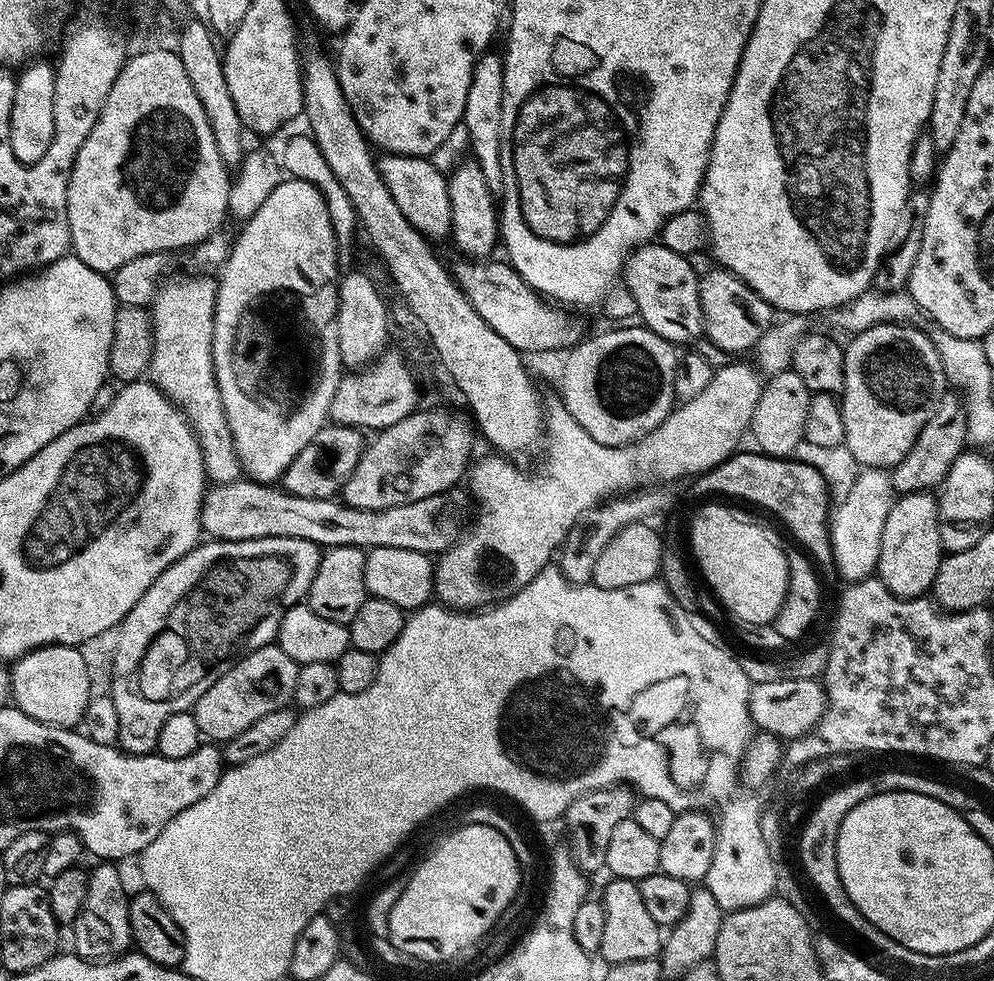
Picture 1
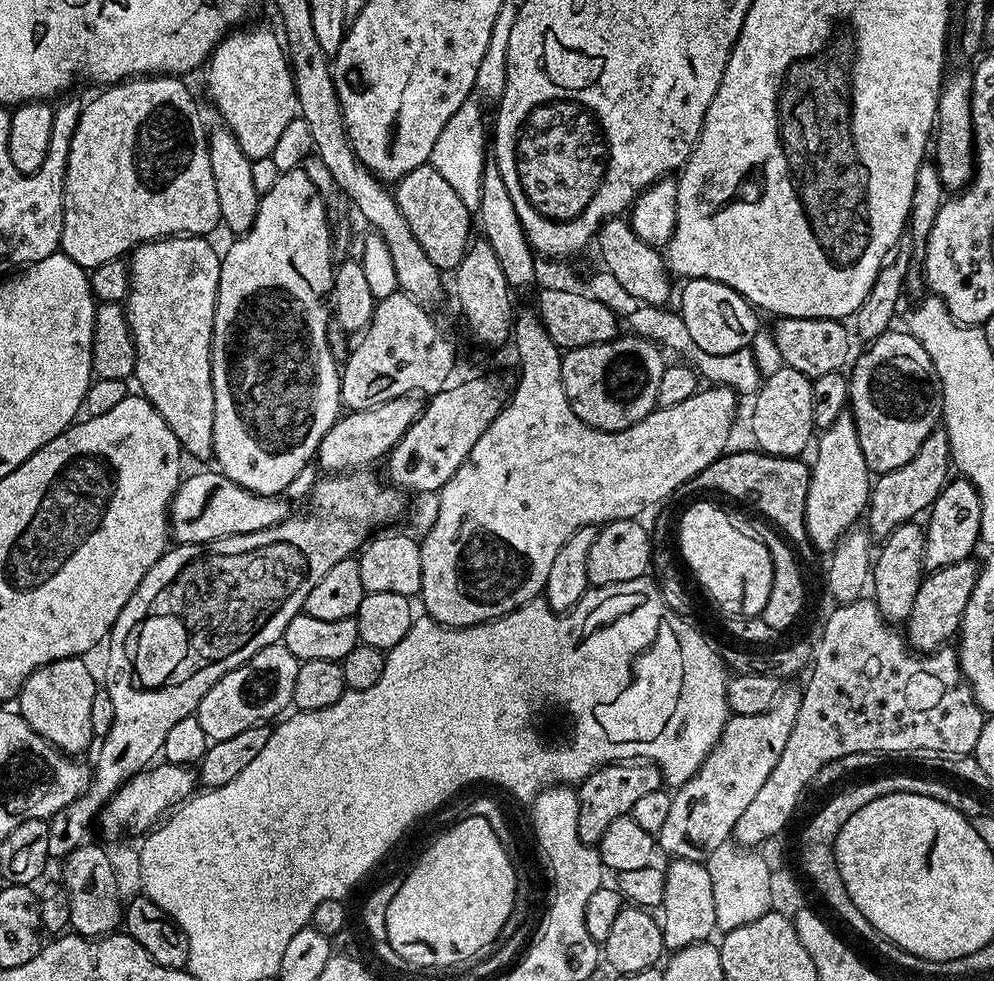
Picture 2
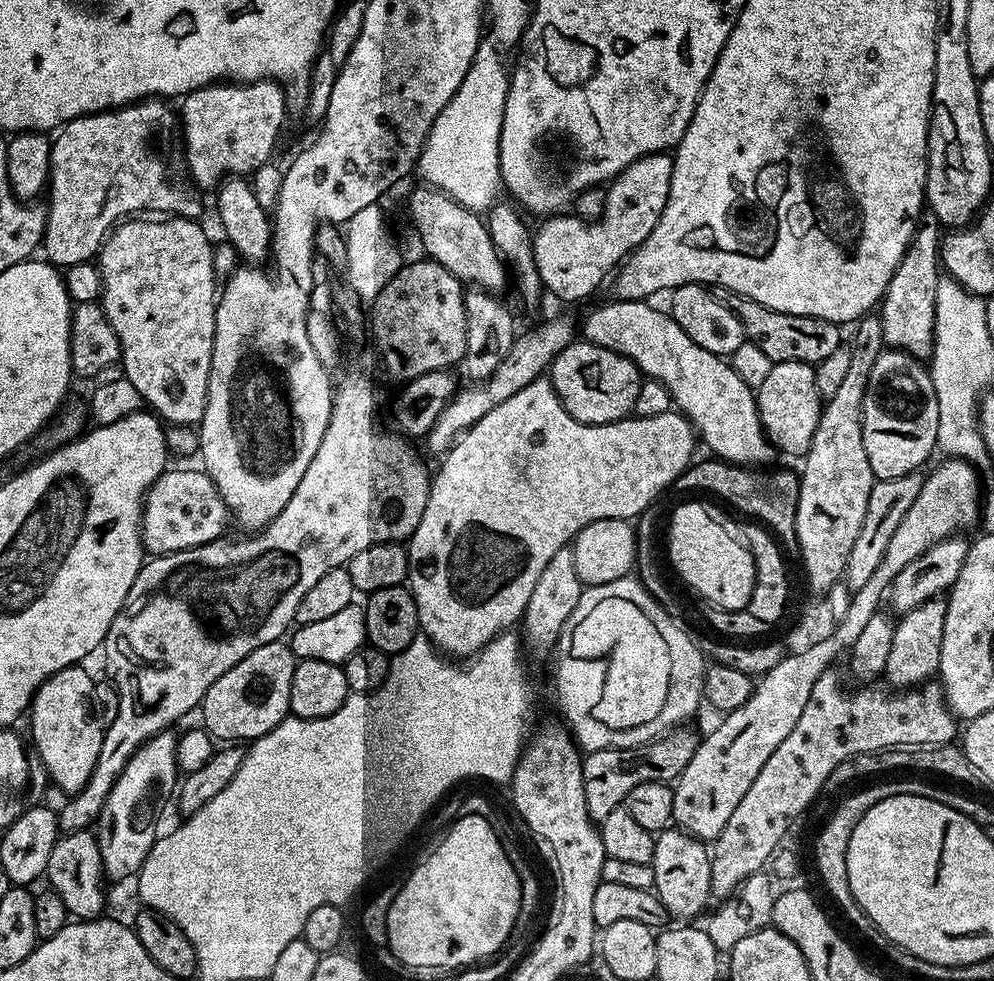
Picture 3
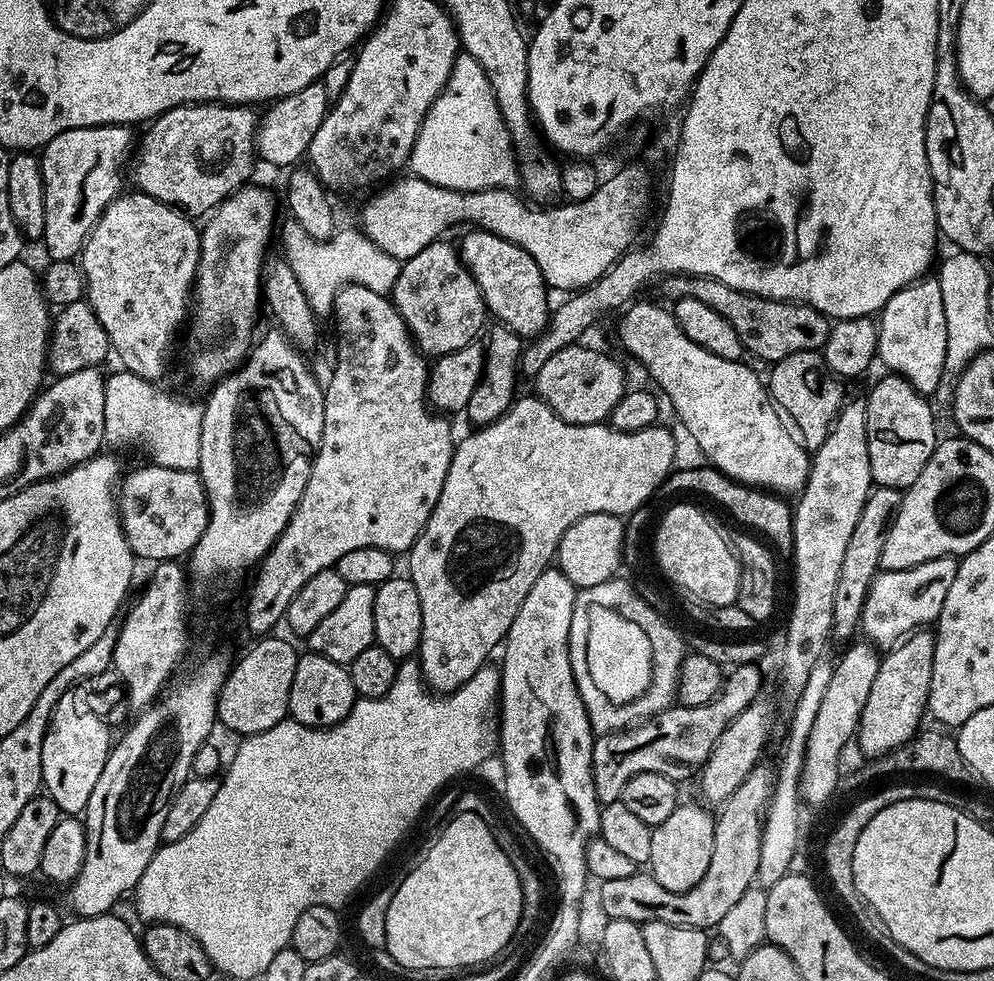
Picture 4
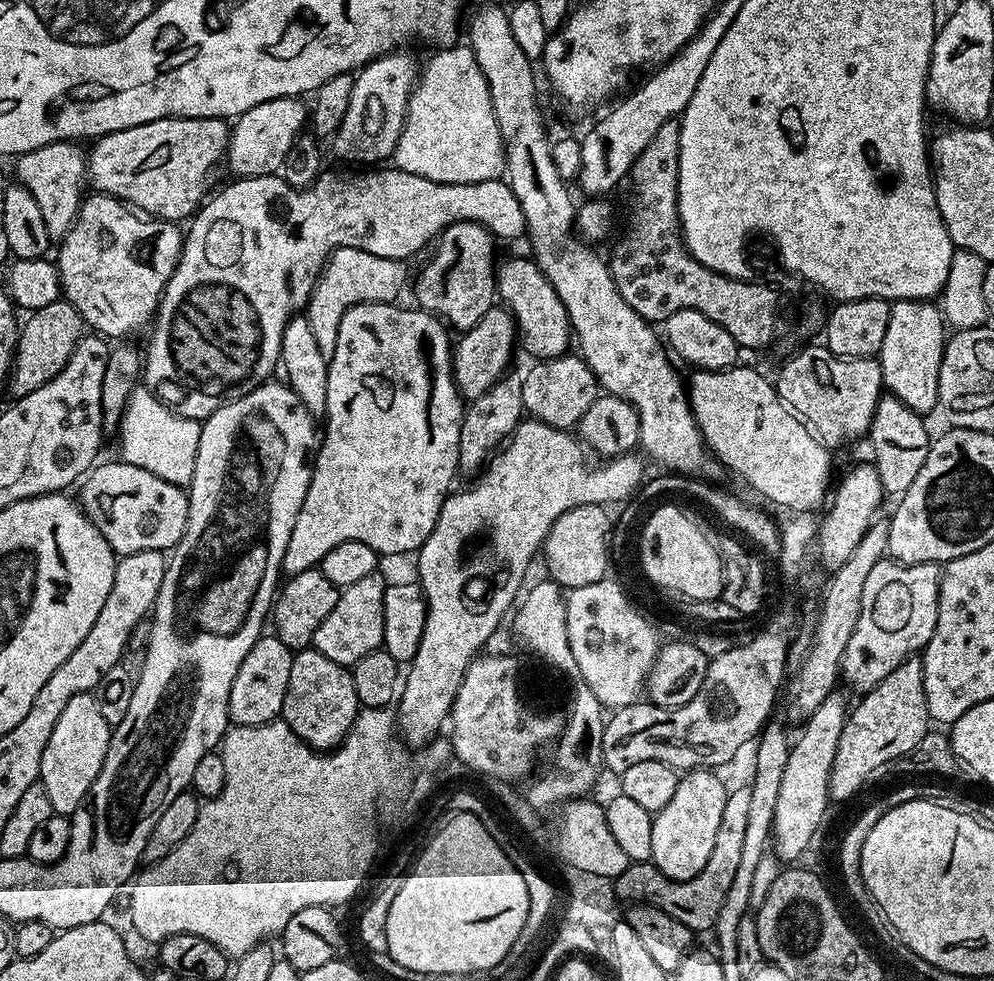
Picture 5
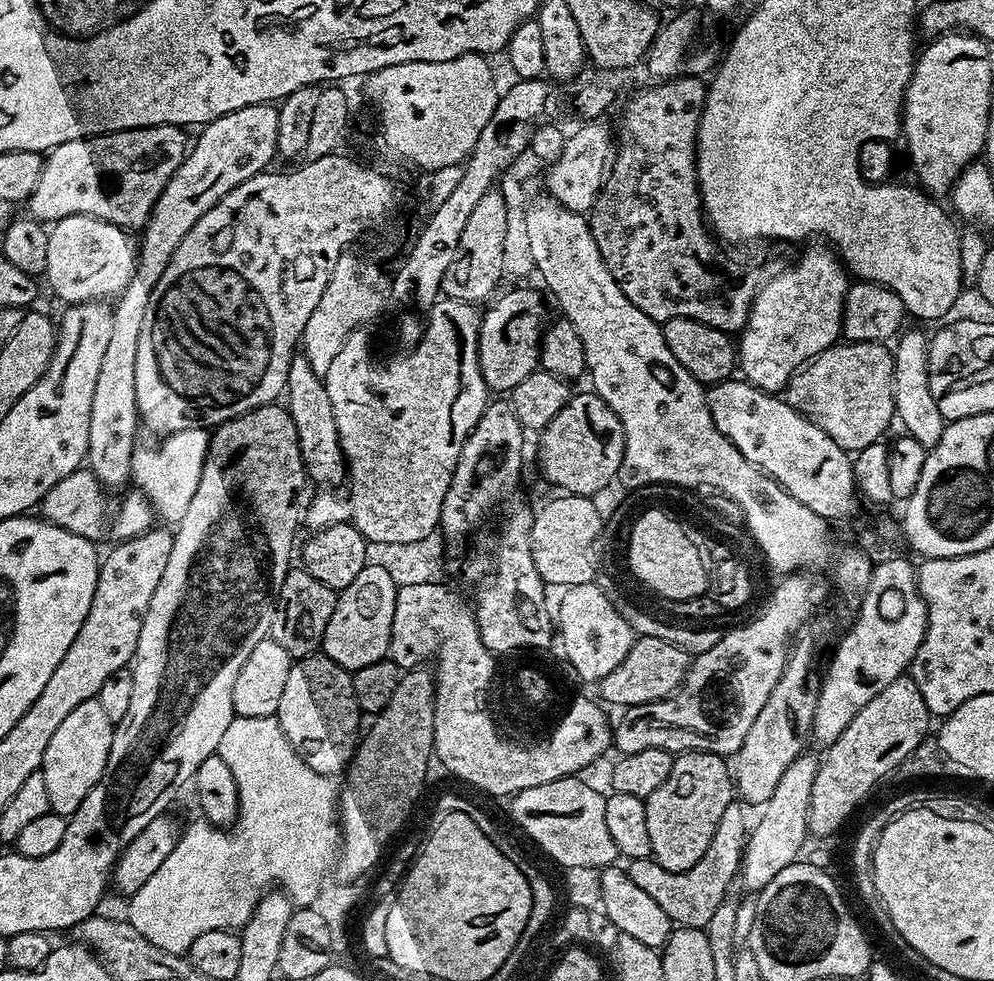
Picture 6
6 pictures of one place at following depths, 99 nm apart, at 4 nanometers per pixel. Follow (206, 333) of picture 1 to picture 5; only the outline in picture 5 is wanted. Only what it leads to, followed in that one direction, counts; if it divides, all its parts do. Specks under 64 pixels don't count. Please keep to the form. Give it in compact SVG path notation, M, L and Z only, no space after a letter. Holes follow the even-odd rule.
M89 195L81 203L71 230L59 241L60 253L54 256L56 269L60 271L63 299L75 306L93 333L116 342L132 338L135 332L143 328L145 331L151 325L160 306L160 296L180 261L184 238L185 233L179 223L141 214L132 205L113 196Z

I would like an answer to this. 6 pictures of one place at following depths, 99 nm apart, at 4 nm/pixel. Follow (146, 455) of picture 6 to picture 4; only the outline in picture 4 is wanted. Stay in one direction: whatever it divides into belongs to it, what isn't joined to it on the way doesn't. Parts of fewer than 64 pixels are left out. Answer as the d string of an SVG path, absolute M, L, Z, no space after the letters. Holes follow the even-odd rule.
M117 370L104 381L104 444L112 448L132 448L141 444L147 459L158 466L194 472L202 454L204 404L175 400L153 381L133 372Z

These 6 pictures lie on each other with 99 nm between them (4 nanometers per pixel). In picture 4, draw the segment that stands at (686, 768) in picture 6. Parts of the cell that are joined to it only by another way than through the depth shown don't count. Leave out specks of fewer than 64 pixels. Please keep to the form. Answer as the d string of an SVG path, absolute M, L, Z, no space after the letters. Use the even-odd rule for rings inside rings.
M703 803L700 804L677 804L674 814L652 830L648 859L650 871L654 878L658 878L658 883L671 892L685 892L698 886L698 882L702 882L702 874L706 874L710 866L710 854L714 854L716 818L711 811L707 812L709 809Z

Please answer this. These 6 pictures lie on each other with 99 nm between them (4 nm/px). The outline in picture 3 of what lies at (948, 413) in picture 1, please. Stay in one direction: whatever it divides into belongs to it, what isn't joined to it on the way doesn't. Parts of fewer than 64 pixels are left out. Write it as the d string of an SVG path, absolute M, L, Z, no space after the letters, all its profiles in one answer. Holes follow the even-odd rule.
M923 471L902 474L902 478L876 480L870 490L870 502L866 502L866 518L862 518L862 530L858 530L858 539L850 550L848 565L844 567L843 579L853 593L863 593L866 581L878 570L882 562L882 554L886 554L886 546L890 546L890 538L894 538L894 530L906 518L906 510L914 506L914 498L922 491L925 473Z

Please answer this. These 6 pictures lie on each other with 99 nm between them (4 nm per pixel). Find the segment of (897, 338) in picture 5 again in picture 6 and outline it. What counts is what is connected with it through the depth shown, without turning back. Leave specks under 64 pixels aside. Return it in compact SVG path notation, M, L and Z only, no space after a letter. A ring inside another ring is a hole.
M920 332L899 333L894 344L894 402L895 415L904 423L903 431L914 437L926 450L933 448L944 433L944 415L938 410L938 402L934 402L934 394L930 394L930 374L928 373L928 341L927 335Z

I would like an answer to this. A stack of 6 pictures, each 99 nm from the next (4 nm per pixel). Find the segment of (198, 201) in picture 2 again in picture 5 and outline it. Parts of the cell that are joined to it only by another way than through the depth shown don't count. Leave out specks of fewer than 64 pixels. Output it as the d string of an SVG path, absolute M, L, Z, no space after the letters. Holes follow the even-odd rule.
M59 140L53 144L46 146L38 146L38 150L30 150L22 155L15 157L16 164L15 179L22 186L26 186L26 190L30 190L30 194L34 198L34 202L38 202L38 206L42 206L42 218L46 218L46 230L49 237L63 238L76 220L76 215L80 210L80 205L85 199L84 184L86 188L86 177L88 174L88 158L85 149L79 143L71 140Z

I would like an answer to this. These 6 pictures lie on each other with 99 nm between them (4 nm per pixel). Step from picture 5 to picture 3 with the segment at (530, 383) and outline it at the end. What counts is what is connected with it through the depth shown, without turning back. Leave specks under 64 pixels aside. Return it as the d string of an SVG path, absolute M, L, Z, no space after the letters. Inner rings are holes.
M580 338L552 360L550 379L562 406L578 422L613 424L633 415L642 373L630 358Z

